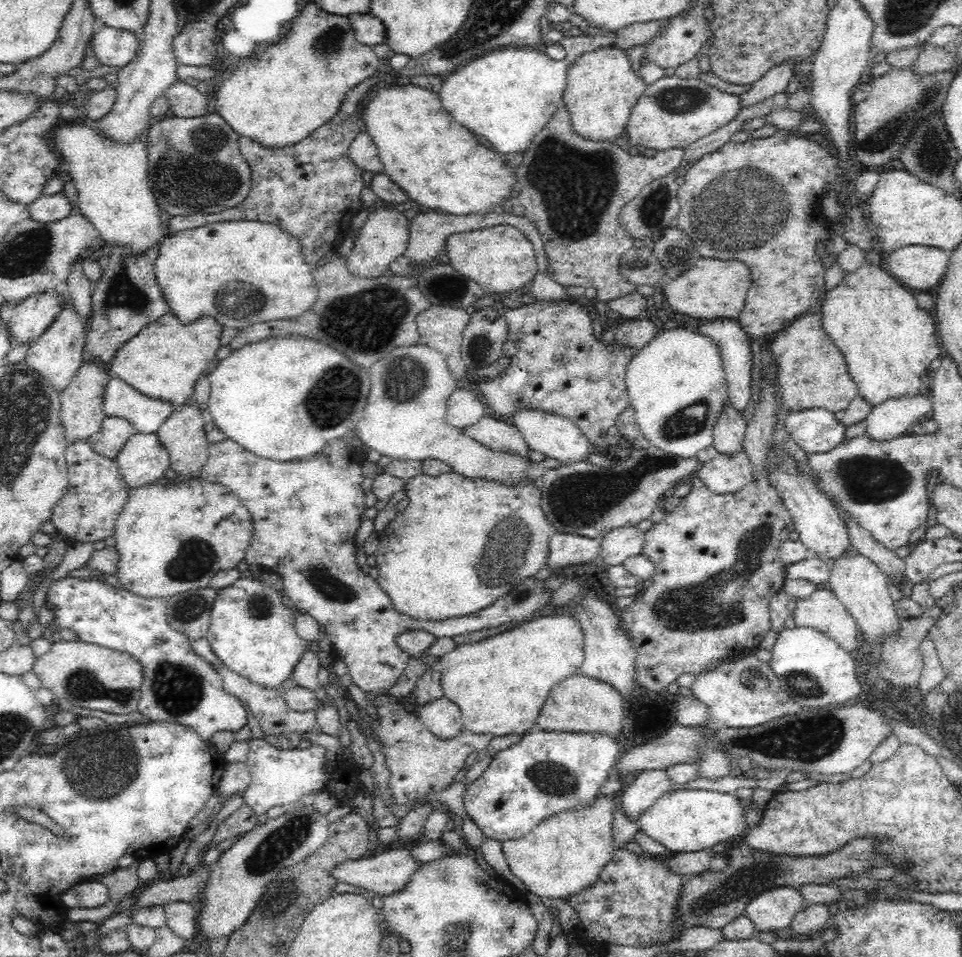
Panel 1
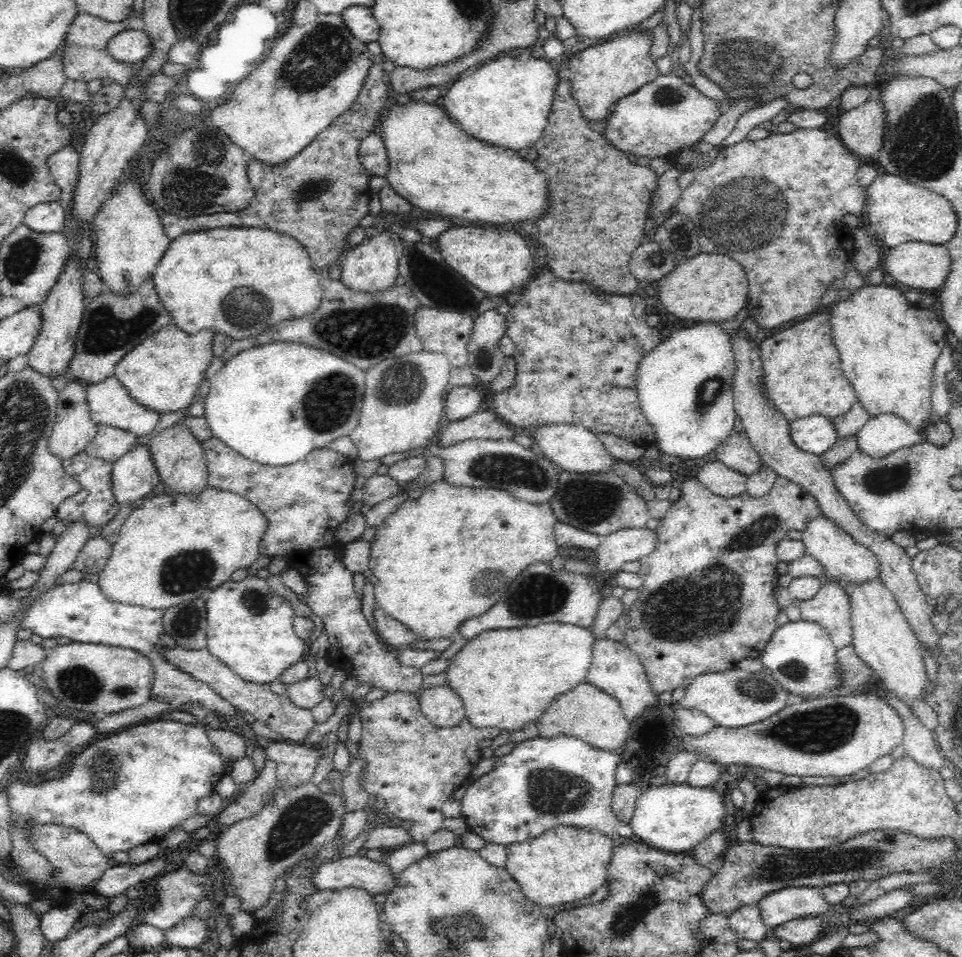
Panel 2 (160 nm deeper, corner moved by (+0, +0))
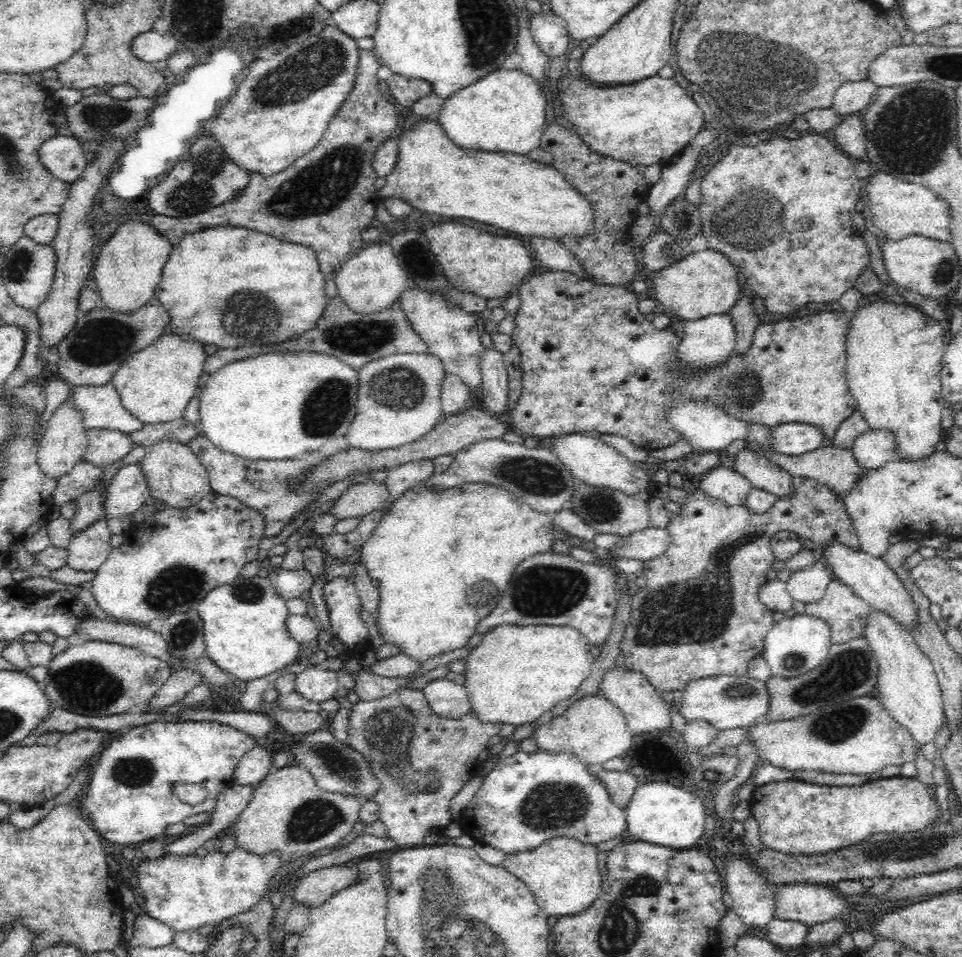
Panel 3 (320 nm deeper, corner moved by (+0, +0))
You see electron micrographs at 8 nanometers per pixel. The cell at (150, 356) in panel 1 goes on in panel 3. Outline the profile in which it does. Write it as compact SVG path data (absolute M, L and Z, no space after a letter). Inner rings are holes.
M180 334L160 335L150 346L130 355L113 374L111 384L116 388L124 408L142 421L142 424L165 423L183 416L186 405L196 394L198 378L208 356L202 349L203 343L190 338L182 338Z

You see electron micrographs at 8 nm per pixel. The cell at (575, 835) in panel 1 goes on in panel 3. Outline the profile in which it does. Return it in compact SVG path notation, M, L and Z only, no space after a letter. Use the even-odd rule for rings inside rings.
M558 837L543 842L531 851L520 851L510 853L505 856L503 867L520 881L527 884L527 888L534 895L536 904L548 915L548 918L554 920L564 915L577 915L589 906L599 897L602 892L602 880L599 860L596 847L590 843L582 843L574 837Z

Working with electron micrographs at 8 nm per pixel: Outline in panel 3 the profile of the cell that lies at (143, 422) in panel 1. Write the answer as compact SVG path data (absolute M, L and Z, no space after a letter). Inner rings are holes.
M111 383L70 388L68 400L82 413L82 423L86 430L108 429L130 434L132 430L142 428L142 421L124 408Z

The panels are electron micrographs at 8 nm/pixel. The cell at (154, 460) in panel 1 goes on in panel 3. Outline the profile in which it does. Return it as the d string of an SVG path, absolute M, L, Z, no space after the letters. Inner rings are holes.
M128 464L119 468L107 486L103 502L106 520L131 516L148 500L148 483L140 464Z

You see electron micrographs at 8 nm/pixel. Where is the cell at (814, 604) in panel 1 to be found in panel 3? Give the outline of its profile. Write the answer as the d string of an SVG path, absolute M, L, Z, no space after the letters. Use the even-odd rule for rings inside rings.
M834 578L821 599L805 604L805 613L827 622L833 643L844 643L863 636L871 607Z

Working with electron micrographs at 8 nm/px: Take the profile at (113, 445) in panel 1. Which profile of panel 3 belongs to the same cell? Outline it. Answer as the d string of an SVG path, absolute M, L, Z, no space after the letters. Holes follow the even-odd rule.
M87 430L86 440L88 448L83 460L94 466L102 466L102 468L106 468L110 464L114 465L133 449L130 435L117 430Z

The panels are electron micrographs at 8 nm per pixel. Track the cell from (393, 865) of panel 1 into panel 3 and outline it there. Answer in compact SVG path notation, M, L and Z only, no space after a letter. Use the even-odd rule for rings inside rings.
M351 864L316 870L295 884L291 891L292 904L308 905L312 910L358 880L358 871L353 870Z

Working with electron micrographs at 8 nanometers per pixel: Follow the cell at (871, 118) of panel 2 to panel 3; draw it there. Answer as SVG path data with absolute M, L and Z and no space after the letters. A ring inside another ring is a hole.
M860 113L843 118L830 135L846 156L852 156L856 160L865 153L865 126Z

